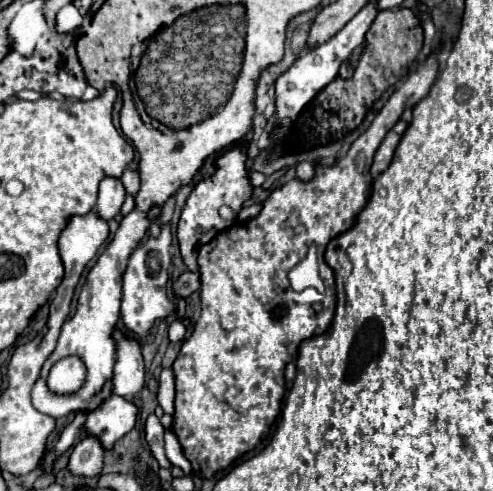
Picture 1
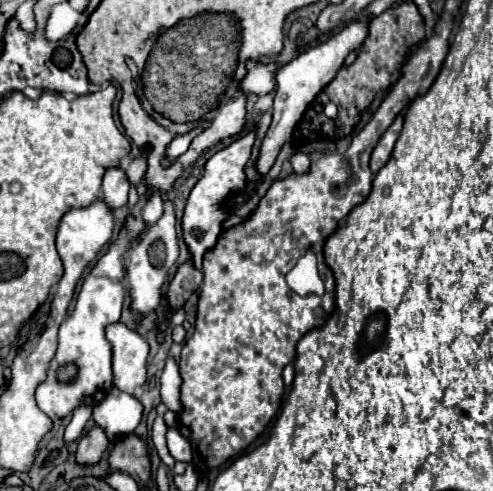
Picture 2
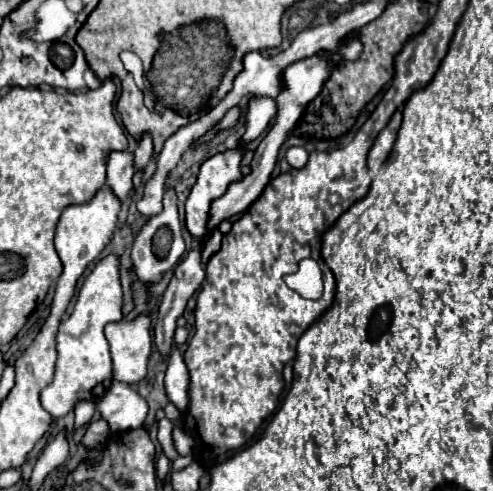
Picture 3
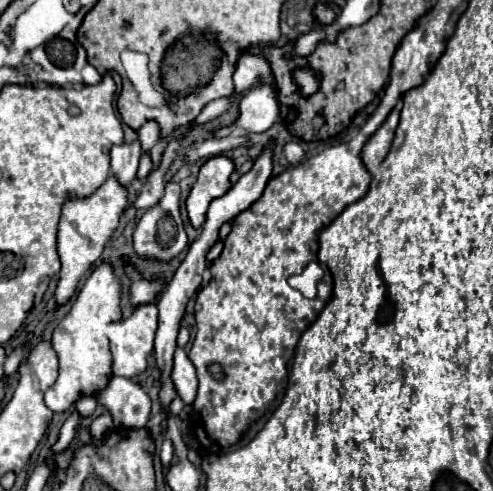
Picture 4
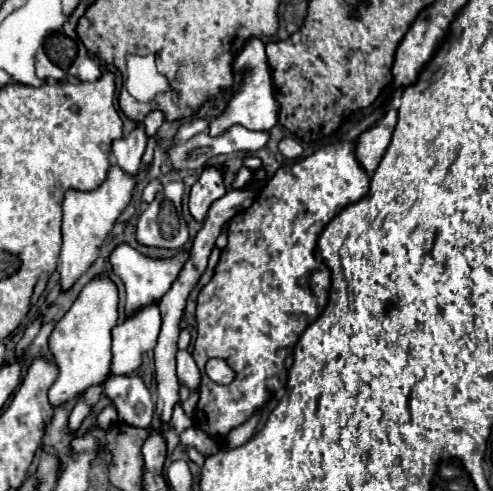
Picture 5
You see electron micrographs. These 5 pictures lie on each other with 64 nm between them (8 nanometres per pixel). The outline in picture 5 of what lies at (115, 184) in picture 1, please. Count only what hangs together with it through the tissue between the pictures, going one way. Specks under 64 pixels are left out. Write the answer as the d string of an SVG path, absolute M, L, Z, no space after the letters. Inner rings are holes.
M138 124L138 128L126 136L120 138L112 144L112 154L116 158L116 166L120 166L128 176L138 174L140 170L140 158L146 148L146 136L144 136L144 126Z

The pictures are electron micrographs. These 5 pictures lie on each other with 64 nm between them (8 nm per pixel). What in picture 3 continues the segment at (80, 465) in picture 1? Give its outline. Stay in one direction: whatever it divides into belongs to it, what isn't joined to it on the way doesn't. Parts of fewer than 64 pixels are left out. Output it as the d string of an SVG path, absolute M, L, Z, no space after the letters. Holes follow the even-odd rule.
M96 420L88 426L84 438L82 438L82 444L86 450L92 450L92 448L100 448L102 444L106 444L110 432L108 432L108 424L104 424L104 420Z

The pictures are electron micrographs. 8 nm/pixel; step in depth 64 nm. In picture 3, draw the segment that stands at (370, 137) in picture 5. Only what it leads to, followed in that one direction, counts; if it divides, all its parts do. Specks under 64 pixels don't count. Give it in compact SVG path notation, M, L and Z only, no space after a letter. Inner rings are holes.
M396 112L392 116L392 120L388 122L388 126L378 134L378 138L376 138L376 142L374 142L374 146L372 146L370 154L368 154L368 168L370 170L378 170L384 164L384 160L388 158L388 154L390 154L390 150L394 146L400 122L402 122L402 114Z

